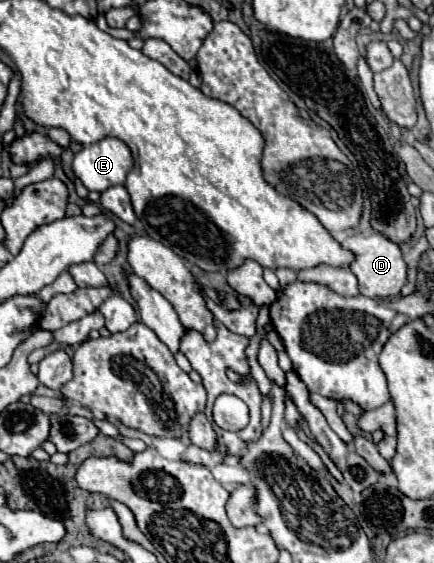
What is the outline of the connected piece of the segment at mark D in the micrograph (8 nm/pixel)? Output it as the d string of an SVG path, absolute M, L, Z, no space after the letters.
M356 233L350 235L340 243L344 249L348 249L354 255L354 263L348 265L348 269L358 279L358 291L366 297L392 297L398 295L400 289L406 283L406 263L402 257L402 249L396 247L396 243L388 243L382 235L376 233Z

